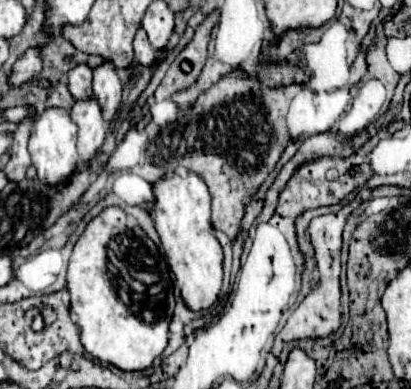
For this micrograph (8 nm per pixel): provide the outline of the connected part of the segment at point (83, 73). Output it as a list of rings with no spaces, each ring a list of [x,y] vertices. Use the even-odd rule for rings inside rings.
[[[76,64],[68,72],[68,90],[74,100],[92,98],[92,70],[86,64]]]

